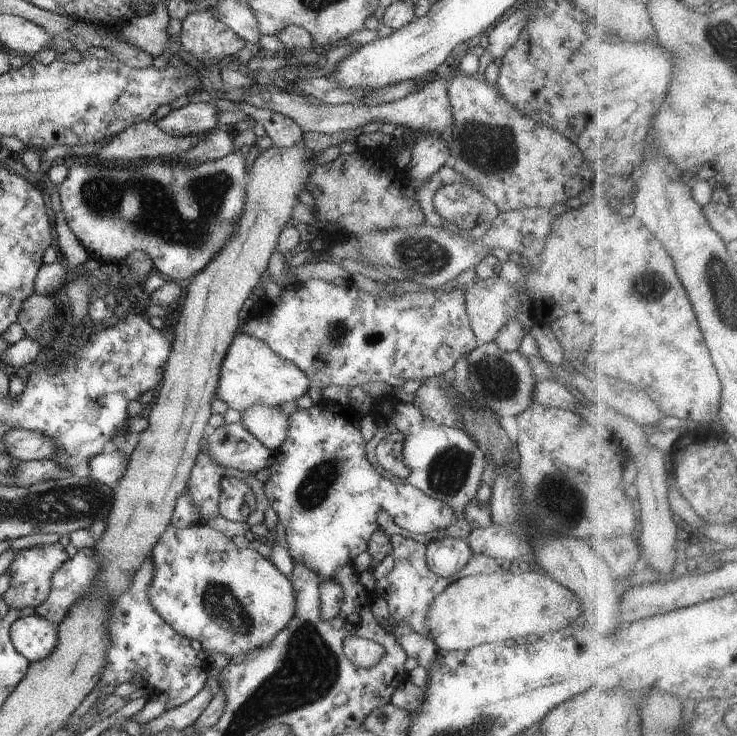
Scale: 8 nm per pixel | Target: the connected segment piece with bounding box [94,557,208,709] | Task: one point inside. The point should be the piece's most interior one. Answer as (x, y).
(143, 647)

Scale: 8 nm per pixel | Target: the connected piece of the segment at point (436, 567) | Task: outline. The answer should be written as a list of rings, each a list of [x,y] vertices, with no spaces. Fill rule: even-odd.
[[[444,537],[427,544],[425,557],[429,569],[439,577],[450,577],[458,572],[472,557],[466,539]]]

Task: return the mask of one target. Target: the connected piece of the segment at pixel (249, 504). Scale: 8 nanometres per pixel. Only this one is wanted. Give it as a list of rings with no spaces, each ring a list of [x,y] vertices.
[[[221,476],[219,487],[221,490],[218,503],[219,516],[234,522],[248,522],[251,514],[257,510],[257,500],[248,483],[235,476]]]

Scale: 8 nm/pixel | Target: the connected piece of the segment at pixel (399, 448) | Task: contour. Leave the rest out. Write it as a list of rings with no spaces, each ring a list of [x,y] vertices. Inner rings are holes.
[[[394,431],[376,445],[375,453],[378,462],[386,470],[398,478],[406,478],[410,469],[403,463],[403,435]]]

